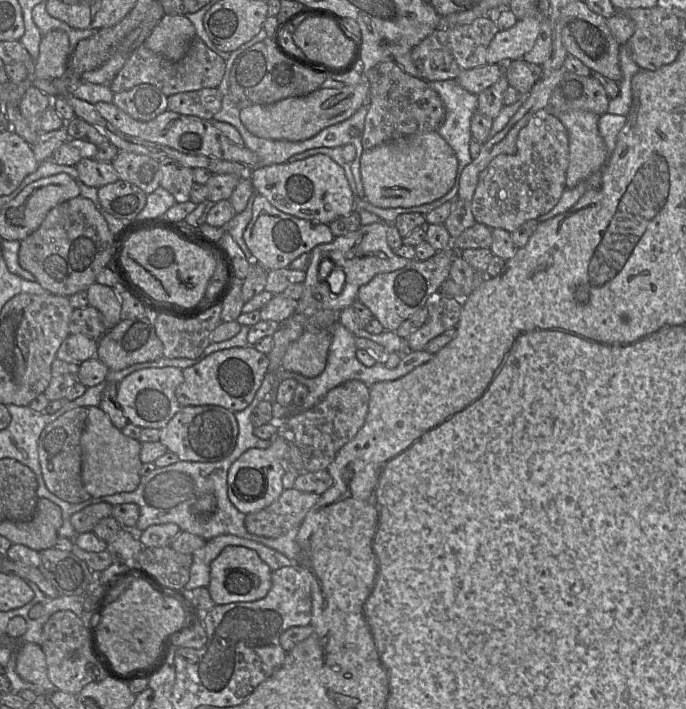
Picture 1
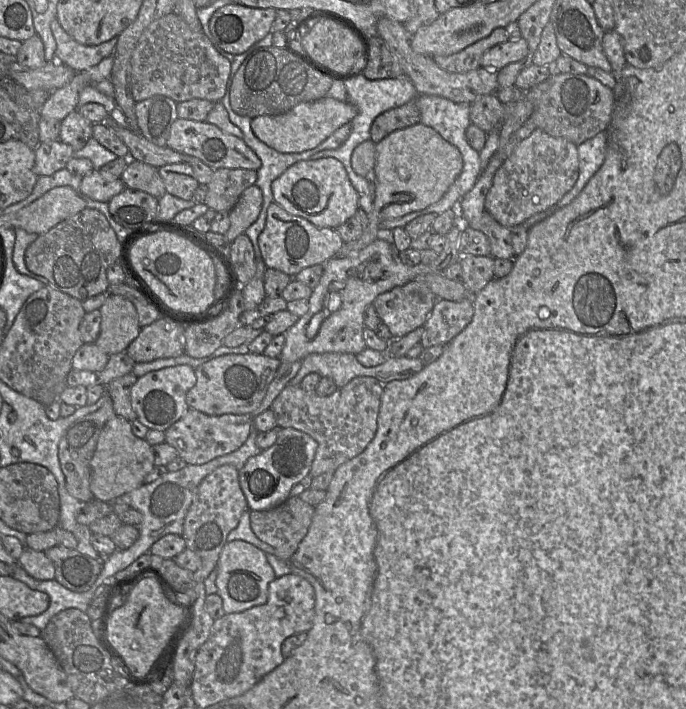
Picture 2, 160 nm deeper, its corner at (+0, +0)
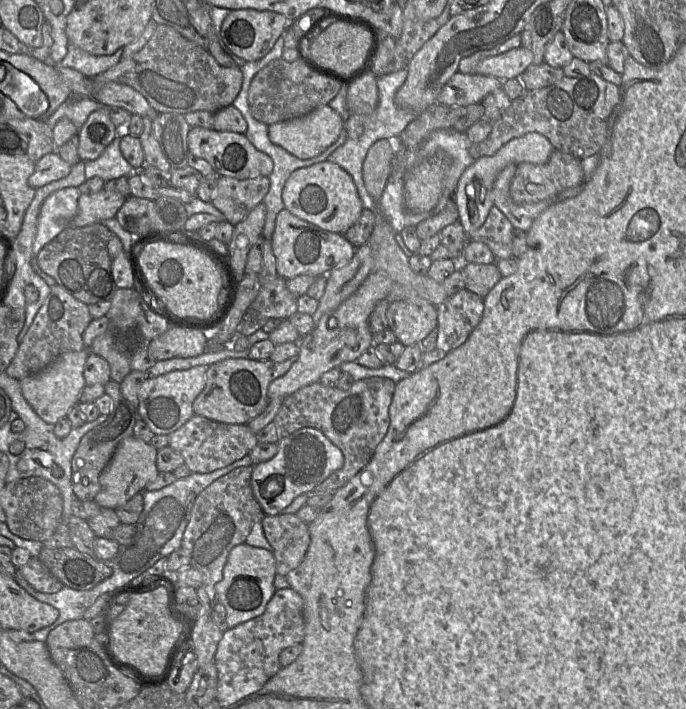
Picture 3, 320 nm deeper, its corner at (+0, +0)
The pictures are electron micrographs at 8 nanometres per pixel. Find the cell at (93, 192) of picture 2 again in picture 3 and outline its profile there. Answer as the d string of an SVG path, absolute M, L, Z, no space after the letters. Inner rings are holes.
M104 189L95 194L80 194L78 211L71 222L71 226L83 227L115 218L125 198L117 192Z

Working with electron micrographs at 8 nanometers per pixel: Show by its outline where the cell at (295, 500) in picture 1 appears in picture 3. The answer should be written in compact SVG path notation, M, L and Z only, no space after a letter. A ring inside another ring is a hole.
M296 514L265 515L261 524L273 548L276 573L286 576L305 557L310 544L309 526Z

